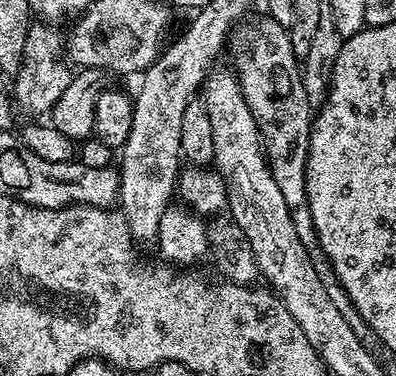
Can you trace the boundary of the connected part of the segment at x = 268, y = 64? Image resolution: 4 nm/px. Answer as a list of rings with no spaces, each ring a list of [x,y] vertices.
[[[269,16],[261,17],[247,17],[238,22],[228,35],[228,54],[230,50],[231,56],[234,57],[232,66],[238,75],[242,95],[248,108],[252,108],[252,116],[258,125],[258,135],[262,137],[266,160],[270,164],[272,180],[276,180],[280,193],[284,195],[284,204],[288,204],[292,225],[296,227],[296,236],[300,236],[300,244],[304,244],[312,260],[312,268],[316,268],[316,276],[320,276],[320,284],[324,284],[324,292],[328,292],[332,305],[340,308],[340,316],[344,316],[348,328],[356,332],[363,346],[377,347],[379,340],[376,332],[372,332],[364,316],[360,316],[360,312],[356,310],[356,304],[352,304],[348,292],[344,292],[332,264],[320,248],[320,240],[312,224],[312,208],[308,208],[306,187],[312,103],[302,83],[303,67],[292,52],[289,29]]]

